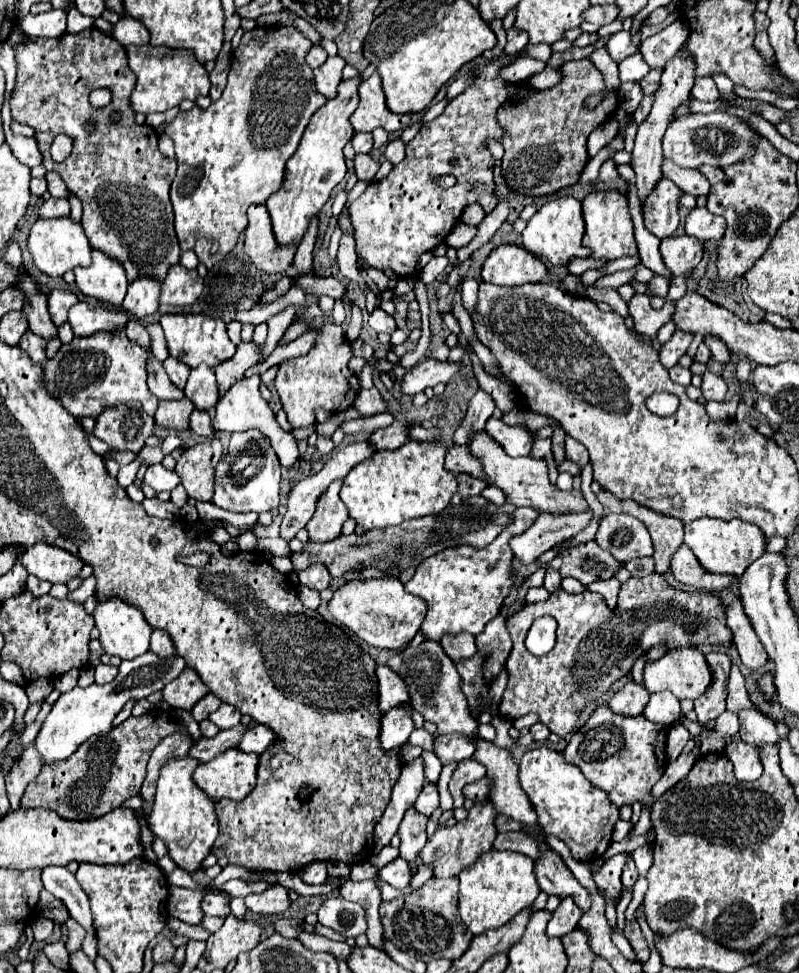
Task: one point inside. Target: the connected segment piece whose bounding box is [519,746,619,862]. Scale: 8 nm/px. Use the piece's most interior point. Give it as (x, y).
(567, 805)

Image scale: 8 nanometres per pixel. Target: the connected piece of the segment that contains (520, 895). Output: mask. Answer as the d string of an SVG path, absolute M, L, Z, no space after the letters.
M489 850L483 856L475 860L475 864L459 874L459 916L463 924L477 936L485 930L495 930L503 924L507 924L511 918L515 918L521 910L529 908L537 894L541 892L535 872L533 872L533 860L527 858L525 854L519 852L499 852L499 850Z

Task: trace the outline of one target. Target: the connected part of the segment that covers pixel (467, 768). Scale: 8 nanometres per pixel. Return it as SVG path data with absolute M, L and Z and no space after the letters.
M467 758L467 760L463 760L463 762L459 762L459 766L457 766L457 770L453 772L453 778L451 778L451 782L449 782L449 792L451 792L451 796L453 796L453 804L455 804L455 808L463 808L463 802L465 802L465 798L463 798L463 786L465 784L469 784L469 782L477 782L477 780L481 780L483 776L485 776L485 766L481 764L481 762L477 762L475 758Z

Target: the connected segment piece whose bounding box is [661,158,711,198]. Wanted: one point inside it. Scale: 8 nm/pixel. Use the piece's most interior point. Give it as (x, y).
(692, 182)

